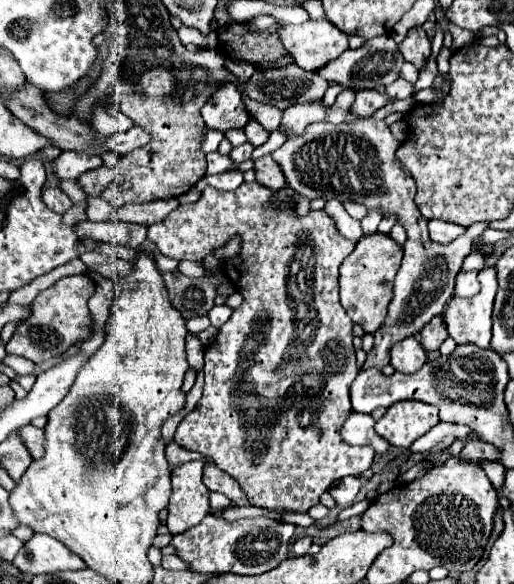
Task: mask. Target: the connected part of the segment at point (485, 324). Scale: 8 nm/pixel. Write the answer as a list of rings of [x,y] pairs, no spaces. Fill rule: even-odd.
[[[495,265],[479,271],[481,291],[473,299],[453,297],[443,319],[449,335],[457,343],[477,343],[489,347],[491,343],[491,311],[497,293]]]

